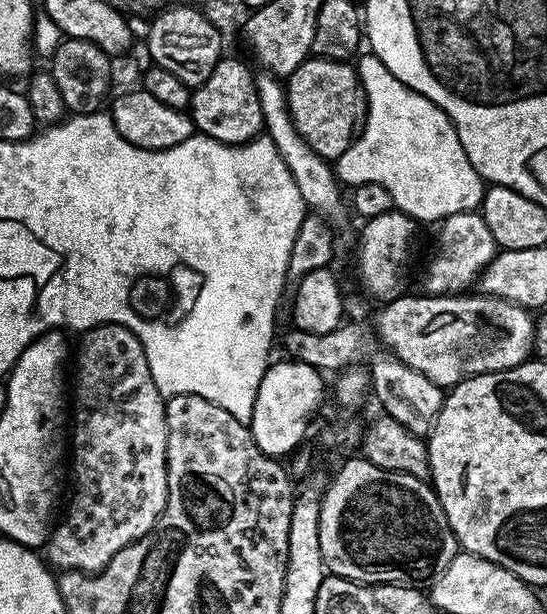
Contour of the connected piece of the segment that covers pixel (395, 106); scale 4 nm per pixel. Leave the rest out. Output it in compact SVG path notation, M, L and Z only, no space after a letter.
M364 54L358 62L366 104L362 130L350 149L335 160L336 178L352 189L364 183L382 185L390 193L393 208L421 224L436 225L454 217L454 213L476 211L484 202L486 183L470 165L448 114L398 81L377 55Z

